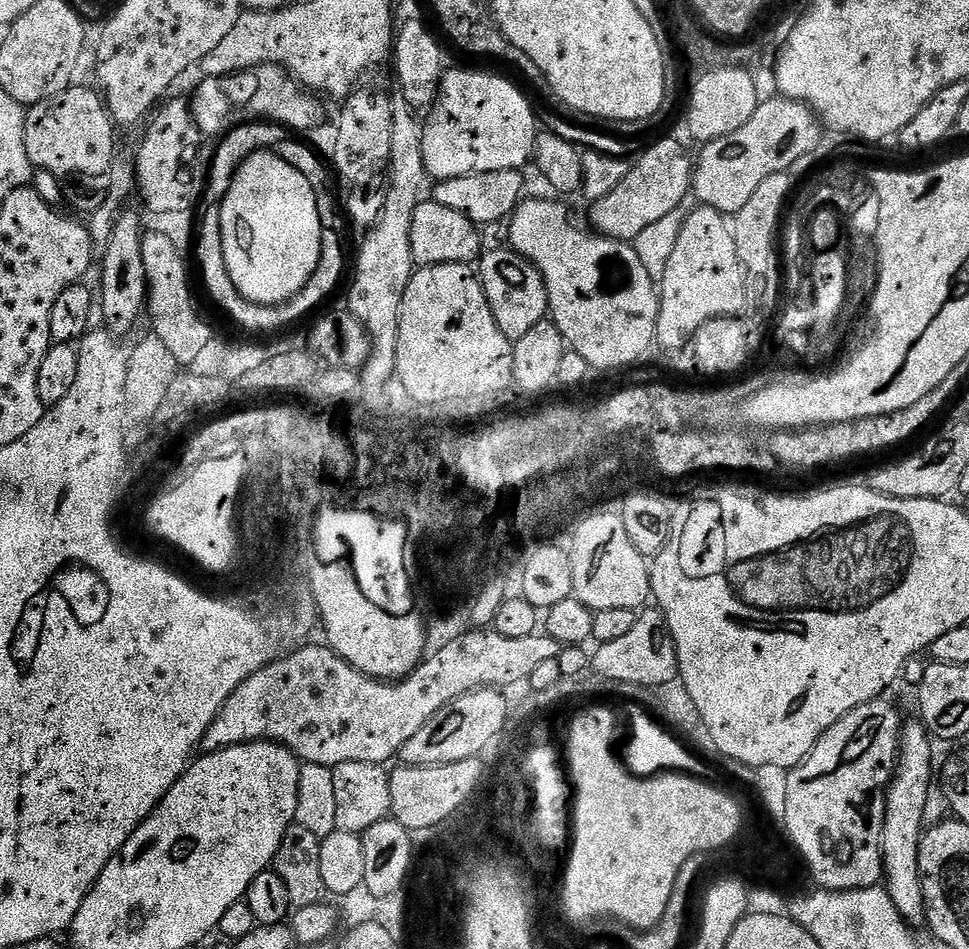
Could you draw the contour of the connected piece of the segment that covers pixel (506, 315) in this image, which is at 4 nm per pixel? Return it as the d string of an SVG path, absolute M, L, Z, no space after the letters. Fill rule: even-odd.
M503 247L493 252L485 251L479 257L478 275L486 294L486 302L490 302L494 322L498 322L498 330L502 330L508 340L515 342L549 315L548 291L542 274L528 257L518 255L511 247Z

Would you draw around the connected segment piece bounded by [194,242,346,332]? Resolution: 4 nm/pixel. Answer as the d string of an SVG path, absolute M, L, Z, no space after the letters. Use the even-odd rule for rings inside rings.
M336 242L336 252L328 252L328 256L320 256L318 270L310 276L306 286L294 298L285 303L273 305L256 304L242 298L230 279L229 271L226 270L223 251L220 252L220 256L194 256L194 258L202 272L204 286L216 305L220 306L238 325L252 332L274 332L302 319L337 288L344 272L346 250L341 243ZM316 275L328 276L328 280L316 280Z

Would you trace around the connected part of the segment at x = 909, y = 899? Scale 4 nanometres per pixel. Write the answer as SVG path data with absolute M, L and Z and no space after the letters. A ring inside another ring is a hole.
M919 719L905 723L900 729L900 757L896 759L896 772L888 785L886 798L886 822L882 830L880 853L884 855L883 887L890 894L890 902L898 906L898 914L910 925L925 923L924 895L920 877L920 837L926 831L924 811L934 792L934 768L932 772L932 744L930 733Z

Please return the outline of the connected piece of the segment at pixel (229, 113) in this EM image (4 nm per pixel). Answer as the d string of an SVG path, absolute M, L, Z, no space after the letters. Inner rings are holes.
M259 64L256 68L247 68L241 72L234 72L231 76L204 76L201 84L197 86L196 93L190 96L190 107L194 122L200 127L205 137L219 138L231 132L239 124L253 122L271 122L282 124L285 129L296 132L308 132L316 128L324 120L325 101L319 95L313 94L309 89L293 80L284 68L276 64Z

